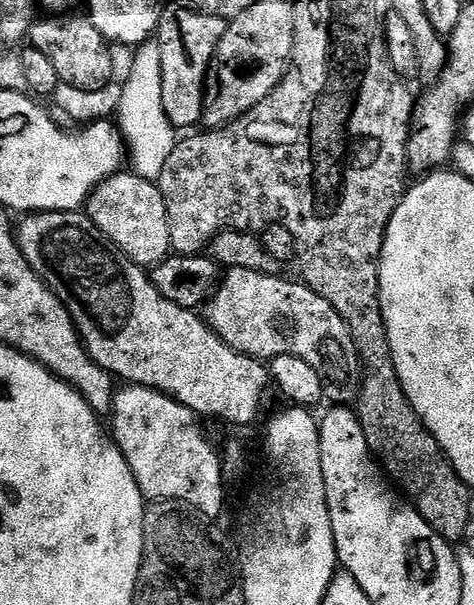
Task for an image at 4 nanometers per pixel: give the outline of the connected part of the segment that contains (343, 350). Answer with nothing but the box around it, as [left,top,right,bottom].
[204,267,361,407]

